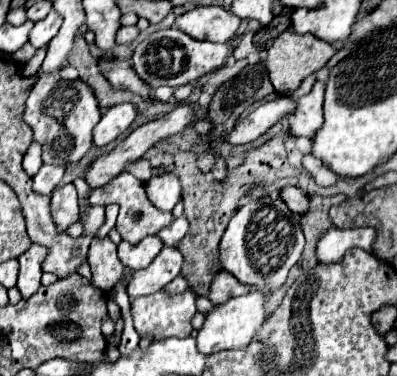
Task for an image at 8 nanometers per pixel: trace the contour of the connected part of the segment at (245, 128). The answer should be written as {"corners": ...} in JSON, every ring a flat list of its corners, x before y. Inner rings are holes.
{"corners":[[278,95,274,101,262,103,254,113,250,113,244,121,240,121,232,129,232,133,226,137,226,141,232,145,250,143,258,139,260,135,264,135,272,125,292,115,294,111,296,111,296,101,286,95]]}

